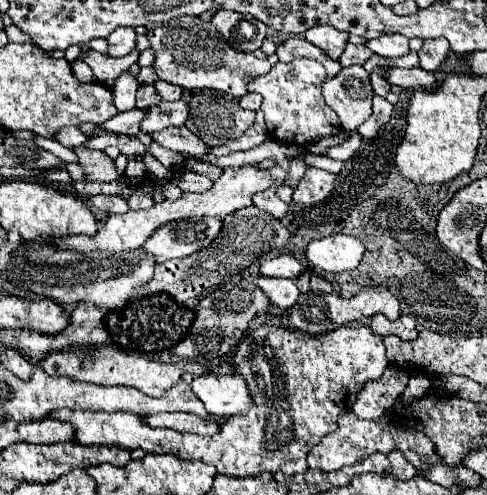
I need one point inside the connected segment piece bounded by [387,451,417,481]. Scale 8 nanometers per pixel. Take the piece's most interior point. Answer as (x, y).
(402, 470)

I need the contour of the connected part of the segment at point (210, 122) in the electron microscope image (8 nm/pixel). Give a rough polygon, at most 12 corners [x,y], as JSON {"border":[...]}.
{"border":[[191,91],[185,127],[209,147],[241,137],[255,111]]}

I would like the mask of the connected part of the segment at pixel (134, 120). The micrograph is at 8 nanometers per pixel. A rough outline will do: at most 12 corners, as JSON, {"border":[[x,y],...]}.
{"border":[[131,109],[117,113],[97,131],[101,133],[115,133],[125,137],[137,137],[139,123],[145,117],[143,109]]}

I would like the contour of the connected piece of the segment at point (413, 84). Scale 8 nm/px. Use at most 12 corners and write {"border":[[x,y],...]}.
{"border":[[389,69],[391,85],[431,89],[435,75],[415,69]]}

